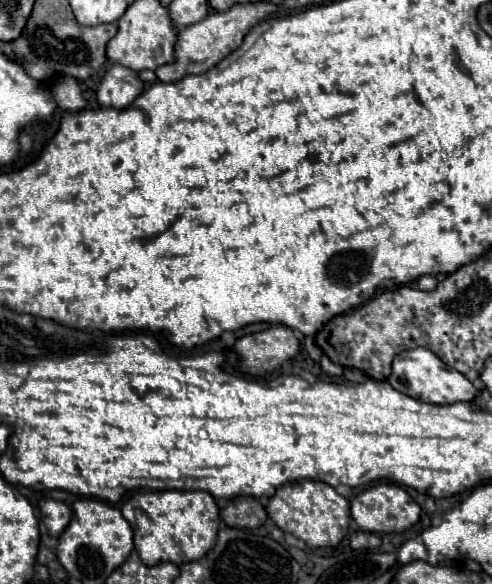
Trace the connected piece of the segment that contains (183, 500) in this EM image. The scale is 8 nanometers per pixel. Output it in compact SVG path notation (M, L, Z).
M145 491L135 493L121 507L121 513L133 527L135 549L143 563L157 565L163 561L187 563L201 559L213 547L219 531L219 507L207 491Z

